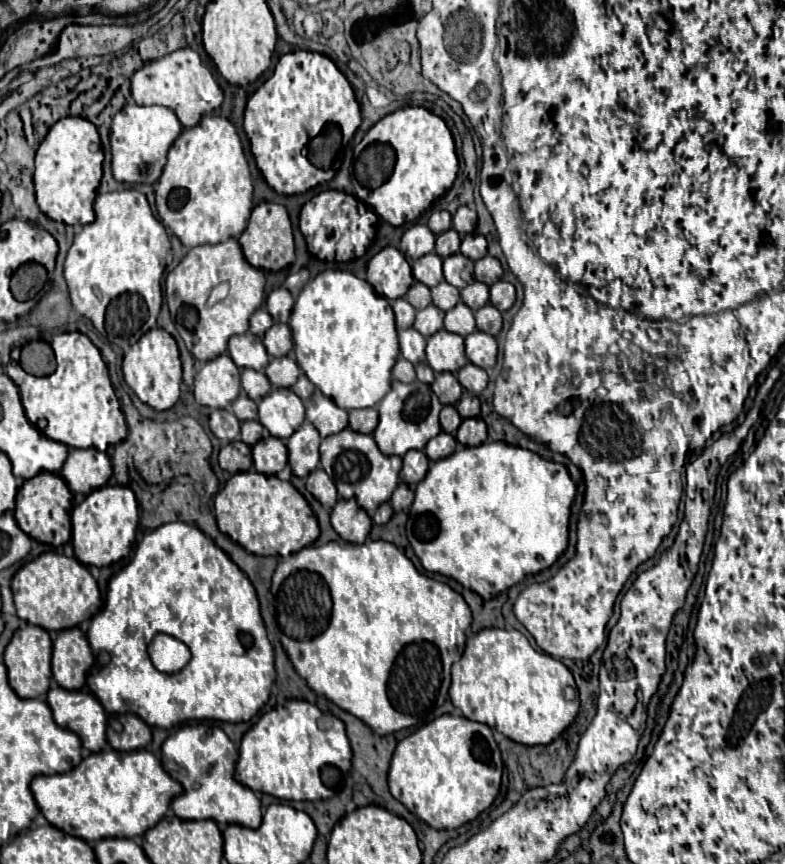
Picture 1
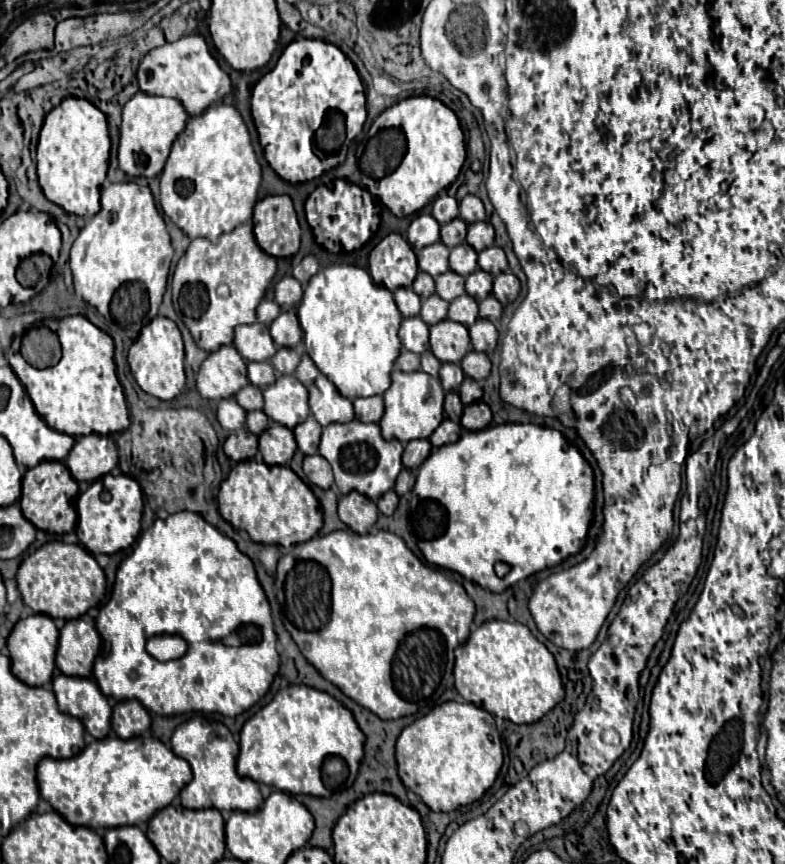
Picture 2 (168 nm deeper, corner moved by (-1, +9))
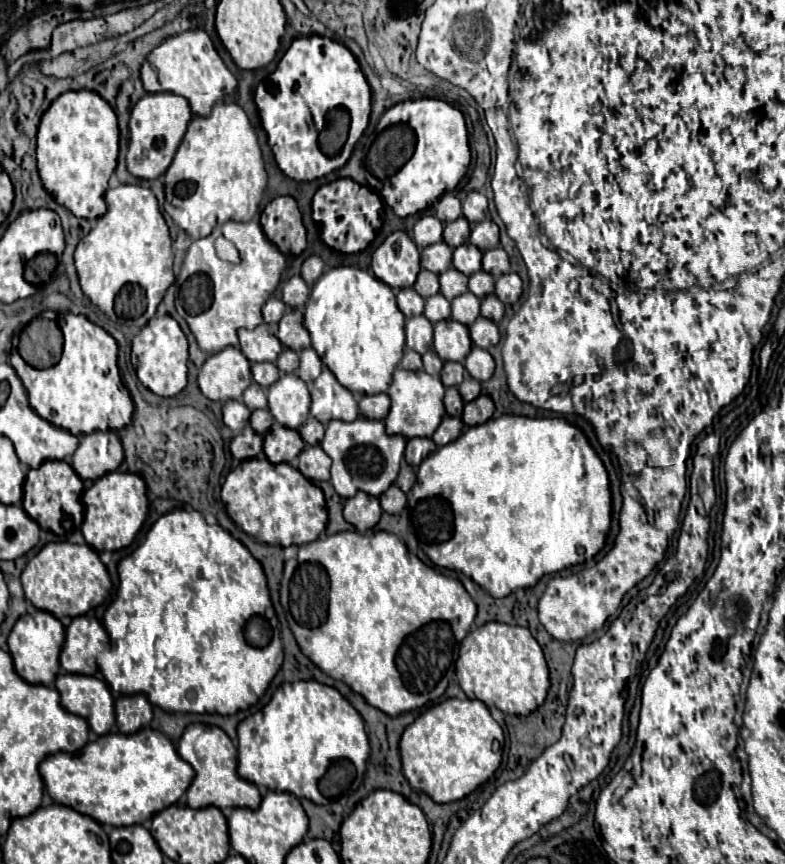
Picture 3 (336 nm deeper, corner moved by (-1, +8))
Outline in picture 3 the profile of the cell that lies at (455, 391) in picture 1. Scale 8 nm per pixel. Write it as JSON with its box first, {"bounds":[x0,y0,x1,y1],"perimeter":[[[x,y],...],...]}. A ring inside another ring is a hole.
{"bounds":[441,362,465,388],"perimeter":[[[445,362],[441,370],[441,382],[445,388],[459,386],[463,382],[463,374],[465,374],[465,368],[461,362]]]}

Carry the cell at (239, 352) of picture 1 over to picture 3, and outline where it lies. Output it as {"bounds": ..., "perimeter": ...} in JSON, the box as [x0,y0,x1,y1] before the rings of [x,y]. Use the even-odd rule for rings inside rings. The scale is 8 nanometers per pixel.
{"bounds":[239,324,283,362],"perimeter":[[[259,324],[253,330],[241,328],[239,346],[251,362],[275,362],[275,358],[283,350],[283,344],[275,336],[275,328],[267,324]]]}

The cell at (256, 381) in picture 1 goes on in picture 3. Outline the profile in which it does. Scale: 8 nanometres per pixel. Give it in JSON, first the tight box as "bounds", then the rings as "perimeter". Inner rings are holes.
{"bounds":[251,362,279,388],"perimeter":[[[261,362],[261,364],[251,364],[251,374],[253,374],[253,380],[263,386],[263,388],[269,388],[273,382],[279,380],[279,370],[275,364],[271,362]]]}

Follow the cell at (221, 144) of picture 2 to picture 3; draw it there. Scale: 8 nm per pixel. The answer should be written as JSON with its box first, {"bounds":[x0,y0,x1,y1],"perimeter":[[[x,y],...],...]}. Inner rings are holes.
{"bounds":[163,102,267,240],"perimeter":[[[217,102],[209,116],[193,116],[187,126],[187,134],[165,172],[165,204],[163,210],[173,218],[173,222],[183,228],[193,240],[205,238],[213,232],[215,226],[225,224],[229,220],[247,222],[251,220],[267,186],[267,172],[263,166],[263,156],[257,144],[257,136],[249,124],[247,114],[239,104]]]}

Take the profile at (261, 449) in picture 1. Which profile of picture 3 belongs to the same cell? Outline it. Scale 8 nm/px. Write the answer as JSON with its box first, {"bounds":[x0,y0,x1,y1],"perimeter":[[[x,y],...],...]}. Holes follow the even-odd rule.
{"bounds":[263,422,305,464],"perimeter":[[[277,422],[269,428],[265,434],[263,442],[263,452],[269,462],[279,464],[279,462],[293,462],[299,452],[303,450],[305,442],[301,440],[297,430],[289,430],[285,426],[279,426]]]}

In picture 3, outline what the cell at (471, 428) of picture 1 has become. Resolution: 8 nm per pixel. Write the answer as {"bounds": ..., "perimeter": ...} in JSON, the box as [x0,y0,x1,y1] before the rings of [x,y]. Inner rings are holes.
{"bounds":[463,394,493,426],"perimeter":[[[481,394],[479,398],[475,398],[475,402],[467,402],[465,404],[465,410],[463,410],[463,422],[467,426],[477,426],[477,424],[483,424],[487,422],[491,416],[493,416],[493,400],[485,394]]]}

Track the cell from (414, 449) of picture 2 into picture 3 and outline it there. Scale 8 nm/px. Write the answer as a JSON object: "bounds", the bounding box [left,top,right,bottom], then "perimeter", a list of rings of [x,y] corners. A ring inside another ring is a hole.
{"bounds":[405,438,437,466],"perimeter":[[[409,438],[405,448],[405,462],[409,466],[419,466],[435,448],[437,446],[431,442],[431,438]]]}

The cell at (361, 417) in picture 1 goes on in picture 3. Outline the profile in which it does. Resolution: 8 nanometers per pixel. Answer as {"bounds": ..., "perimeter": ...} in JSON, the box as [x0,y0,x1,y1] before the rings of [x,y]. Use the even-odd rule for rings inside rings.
{"bounds":[359,394,389,420],"perimeter":[[[375,394],[375,396],[363,396],[359,398],[359,412],[361,416],[369,420],[385,420],[389,414],[389,398],[387,394]]]}

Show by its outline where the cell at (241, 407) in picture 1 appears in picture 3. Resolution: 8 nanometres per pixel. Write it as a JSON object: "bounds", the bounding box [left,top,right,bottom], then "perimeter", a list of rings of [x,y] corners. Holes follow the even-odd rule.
{"bounds":[243,384,267,410],"perimeter":[[[251,384],[245,392],[243,392],[243,402],[249,410],[257,410],[257,408],[267,408],[267,398],[265,392],[259,384]]]}

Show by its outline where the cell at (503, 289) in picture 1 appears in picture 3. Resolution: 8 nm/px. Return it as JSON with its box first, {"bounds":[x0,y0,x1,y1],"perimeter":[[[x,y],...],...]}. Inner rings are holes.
{"bounds":[495,272,521,304],"perimeter":[[[515,272],[503,274],[495,282],[495,294],[503,304],[515,304],[521,296],[521,278]]]}

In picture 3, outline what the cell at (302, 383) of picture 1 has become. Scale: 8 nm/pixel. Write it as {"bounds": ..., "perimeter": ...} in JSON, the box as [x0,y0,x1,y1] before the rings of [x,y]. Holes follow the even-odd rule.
{"bounds":[297,348,323,382],"perimeter":[[[305,348],[301,352],[301,366],[297,368],[297,376],[305,382],[311,382],[315,380],[323,370],[323,362],[319,360],[317,352],[313,348]]]}

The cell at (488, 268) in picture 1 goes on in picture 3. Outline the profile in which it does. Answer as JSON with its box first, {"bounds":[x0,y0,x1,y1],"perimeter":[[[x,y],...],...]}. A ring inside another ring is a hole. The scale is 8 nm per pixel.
{"bounds":[483,248,511,278],"perimeter":[[[493,248],[483,252],[483,270],[489,272],[493,278],[499,278],[511,270],[509,266],[509,256],[505,254],[503,248]]]}

